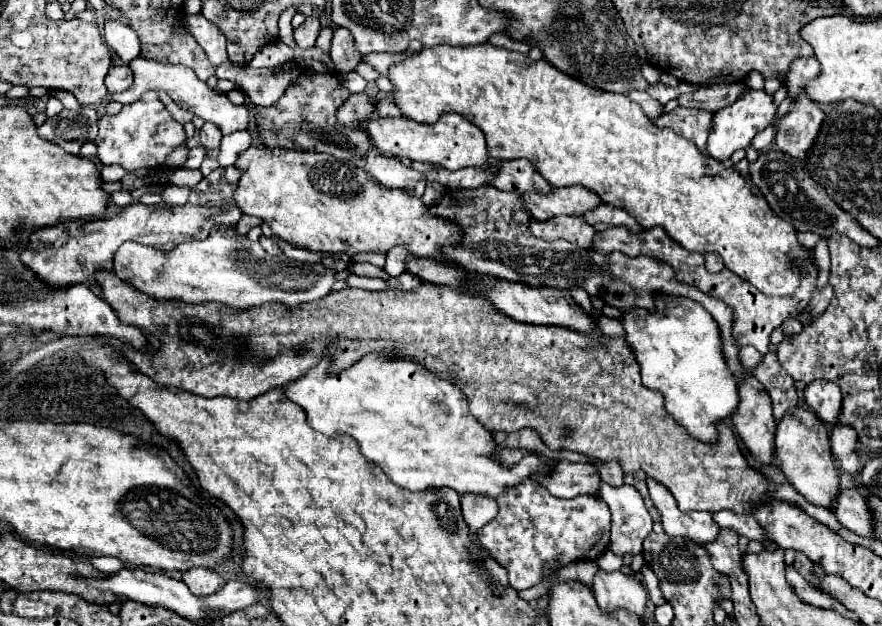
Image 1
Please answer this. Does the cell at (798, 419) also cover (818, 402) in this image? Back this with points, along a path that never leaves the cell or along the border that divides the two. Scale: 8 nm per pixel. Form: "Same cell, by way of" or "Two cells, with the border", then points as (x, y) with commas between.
Two cells, with the border (805, 405), (806, 407), (809, 407), (826, 425), (828, 425), (829, 428)

